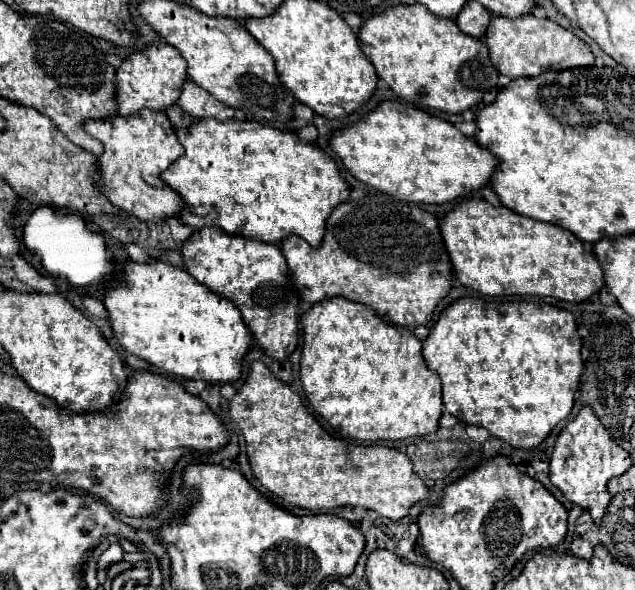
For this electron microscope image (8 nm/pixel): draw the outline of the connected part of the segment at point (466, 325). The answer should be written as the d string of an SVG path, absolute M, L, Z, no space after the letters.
M461 298L461 300L453 302L431 328L429 338L423 342L423 358L425 358L427 366L435 374L439 374L439 378L443 382L443 404L449 414L457 416L465 424L487 428L491 436L507 442L513 448L529 448L529 450L537 448L549 436L549 432L571 414L571 408L575 402L575 392L579 390L581 370L583 370L581 336L577 334L577 324L575 324L573 314L569 310L561 310L551 304L543 304L543 302L487 302L483 298Z

